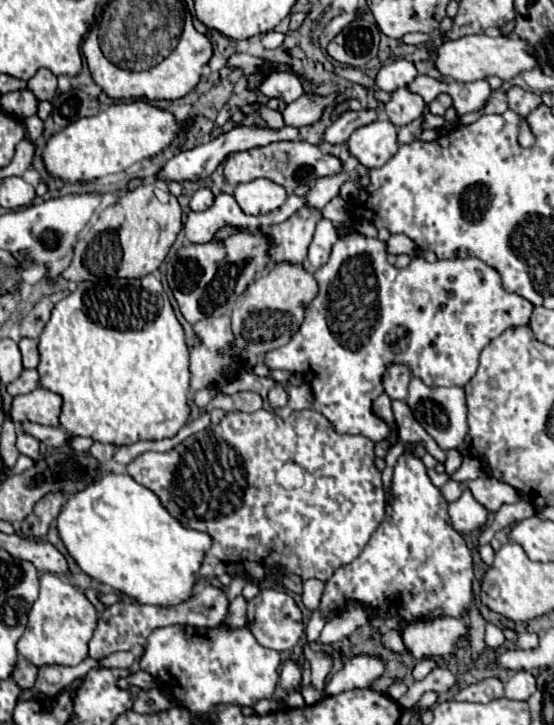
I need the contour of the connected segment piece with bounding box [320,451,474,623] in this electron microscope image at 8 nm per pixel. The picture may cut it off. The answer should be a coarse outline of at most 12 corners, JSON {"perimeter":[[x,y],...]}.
{"perimeter":[[412,451],[320,611],[460,617],[472,555]]}

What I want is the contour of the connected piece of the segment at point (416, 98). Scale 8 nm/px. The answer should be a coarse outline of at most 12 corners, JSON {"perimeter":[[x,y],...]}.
{"perimeter":[[404,85],[386,103],[390,121],[396,127],[408,125],[426,111],[418,93]]}

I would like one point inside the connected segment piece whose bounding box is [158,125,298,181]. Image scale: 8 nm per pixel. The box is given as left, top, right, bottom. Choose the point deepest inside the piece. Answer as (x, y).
(194, 165)

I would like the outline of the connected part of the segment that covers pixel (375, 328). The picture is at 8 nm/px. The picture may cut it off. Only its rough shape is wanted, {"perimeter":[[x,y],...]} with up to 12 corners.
{"perimeter":[[342,235],[294,339],[338,433],[374,417],[392,363],[464,387],[532,303],[476,257],[406,269]]}

